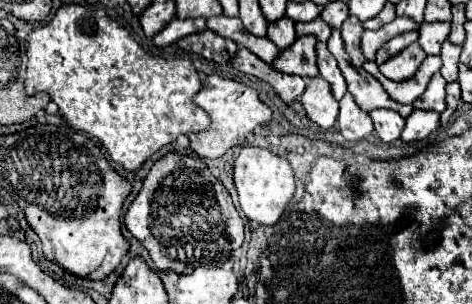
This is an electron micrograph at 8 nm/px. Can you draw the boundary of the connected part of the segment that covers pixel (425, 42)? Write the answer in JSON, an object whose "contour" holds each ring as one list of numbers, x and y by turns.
{"contour":[[423,22,419,28,419,40,417,44,425,50,425,54,439,54,441,44,449,36,449,24,447,22]]}

